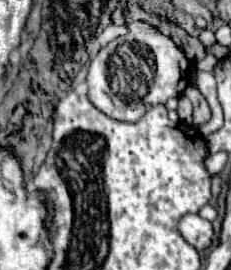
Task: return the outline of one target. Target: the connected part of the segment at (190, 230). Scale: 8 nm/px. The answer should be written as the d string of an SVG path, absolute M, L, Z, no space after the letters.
M185 215L179 223L179 231L187 243L191 243L197 251L211 247L213 241L213 225L199 215Z

